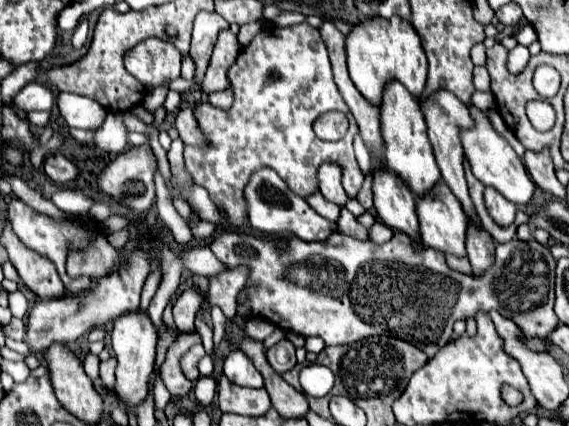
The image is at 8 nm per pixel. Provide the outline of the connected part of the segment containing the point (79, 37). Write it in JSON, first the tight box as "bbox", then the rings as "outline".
{"bbox":[72,19,89,46],"outline":[[[87,19],[80,20],[80,24],[76,26],[74,30],[74,36],[72,36],[72,44],[74,46],[82,46],[86,42],[86,36],[88,36],[89,25]]]}

